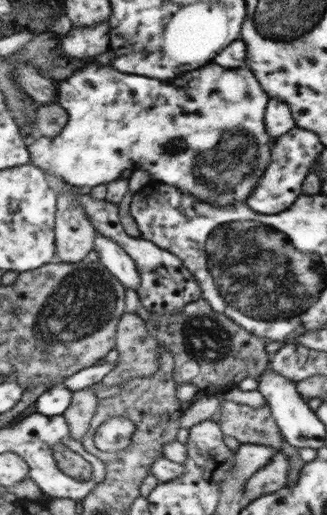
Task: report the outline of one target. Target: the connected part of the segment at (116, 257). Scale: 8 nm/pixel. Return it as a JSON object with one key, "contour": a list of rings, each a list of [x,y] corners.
{"contour":[[[96,233],[93,249],[99,261],[125,286],[137,292],[140,274],[134,259],[114,240]]]}

